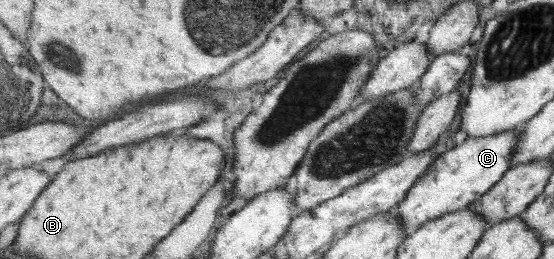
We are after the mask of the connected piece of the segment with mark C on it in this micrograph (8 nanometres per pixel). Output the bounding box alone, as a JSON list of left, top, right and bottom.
[397,127,523,234]

